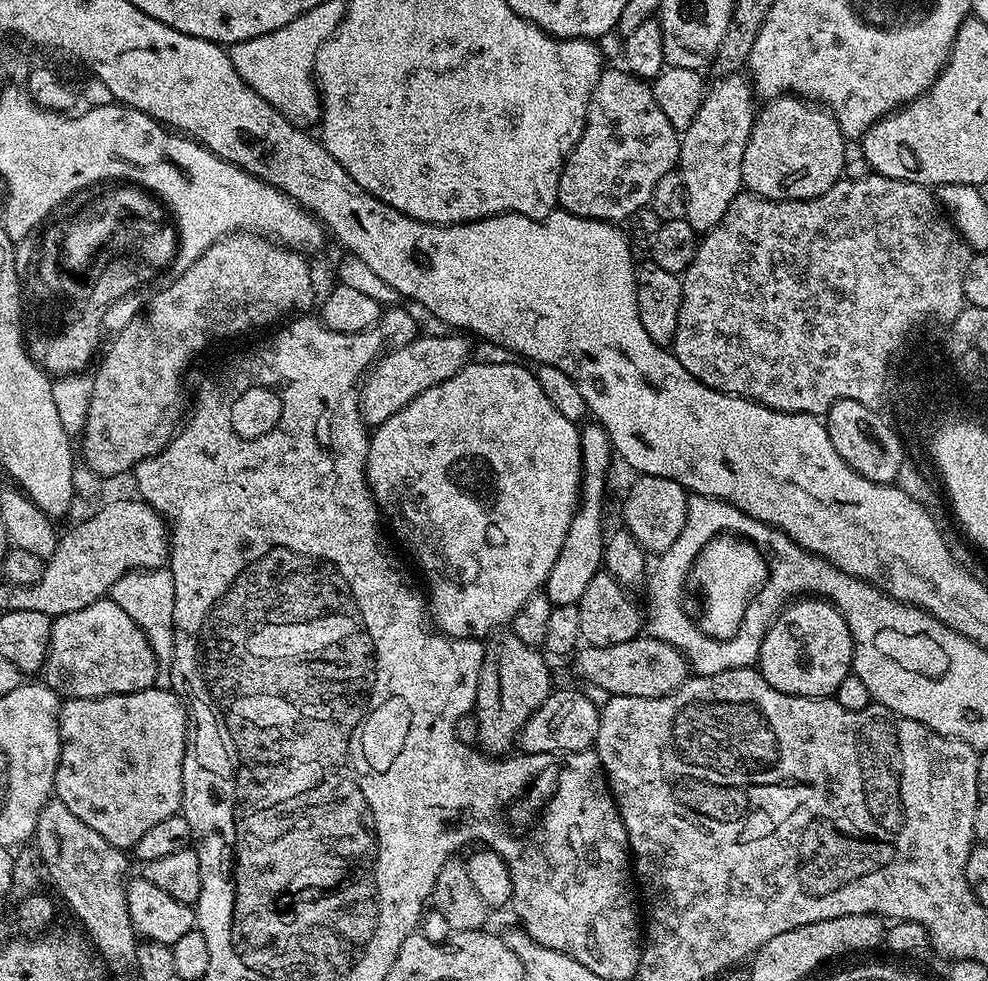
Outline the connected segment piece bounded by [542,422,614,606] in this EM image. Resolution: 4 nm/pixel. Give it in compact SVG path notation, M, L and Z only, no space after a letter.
M595 422L588 423L580 428L582 470L580 471L580 495L576 513L570 522L570 530L566 530L566 542L562 542L562 550L558 554L558 559L554 561L554 566L542 589L553 606L579 604L582 594L586 594L586 586L590 586L590 578L594 578L601 572L604 563L604 541L606 539L606 499L604 500L604 495L609 495L610 492L608 473L614 468L614 464L612 464L614 449L602 425Z

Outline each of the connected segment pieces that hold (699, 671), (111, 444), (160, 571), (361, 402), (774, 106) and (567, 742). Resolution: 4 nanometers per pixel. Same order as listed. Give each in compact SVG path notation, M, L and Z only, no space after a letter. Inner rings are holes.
M689 495L688 505L686 506L686 526L682 526L682 531L678 534L678 539L671 544L670 550L659 553L651 565L650 571L646 577L646 589L648 588L648 608L646 604L646 632L656 640L666 642L674 646L688 660L688 667L697 676L713 676L722 674L722 670L734 670L735 668L751 668L759 661L760 647L762 638L766 638L766 630L776 621L776 616L786 605L805 594L812 594L816 588L816 564L818 560L811 552L804 551L804 547L794 543L781 528L771 528L761 520L750 518L738 506L734 506L725 500L710 498L709 496ZM722 535L735 536L741 540L747 540L749 544L762 546L766 553L768 562L768 576L764 579L764 585L752 592L752 601L746 606L742 626L730 638L725 640L716 640L713 636L707 636L699 628L695 619L684 613L684 608L680 605L680 591L684 588L684 579L689 579L693 571L696 559L700 557L700 552L717 536Z
M234 232L214 242L198 262L176 274L180 276L173 275L168 285L147 301L146 311L140 317L145 316L141 320L133 318L123 330L115 333L111 337L112 345L105 350L104 357L99 357L100 369L92 380L92 401L79 437L80 444L78 440L78 452L84 455L86 467L100 478L120 476L123 472L131 473L138 462L157 456L177 431L180 403L184 400L180 393L184 371L199 352L206 351L215 340L232 340L255 328L279 325L285 318L307 313L311 309L308 307L317 303L316 284L312 281L308 260L307 255L293 252L263 236Z
M167 567L147 570L129 570L125 576L114 582L110 598L141 628L142 634L149 640L157 662L155 687L171 689L172 659L174 658L174 578Z
M464 334L448 335L452 336L417 335L416 339L406 346L396 348L393 352L385 352L368 369L358 388L358 407L365 425L375 426L386 422L386 418L398 414L398 410L418 398L418 394L430 390L430 386L446 382L446 378L454 378L458 370L467 366L471 357L468 355L472 352L471 346L468 345L469 337Z
M795 94L776 96L774 99L767 101L763 107L764 109L762 109L761 112L759 109L758 115L752 121L752 133L746 142L746 154L742 154L742 178L744 179L743 187L747 189L747 191L755 194L755 196L761 196L767 200L809 200L810 198L818 198L818 194L826 194L826 190L830 190L830 186L837 184L837 182L839 182L845 175L844 143L846 143L846 137L831 112L819 103L806 100L803 96Z
M557 687L548 695L546 702L542 702L542 706L538 706L538 710L534 710L534 714L525 722L518 744L525 753L586 752L595 745L599 721L600 708L597 701L588 697L587 691L579 692L576 688Z

